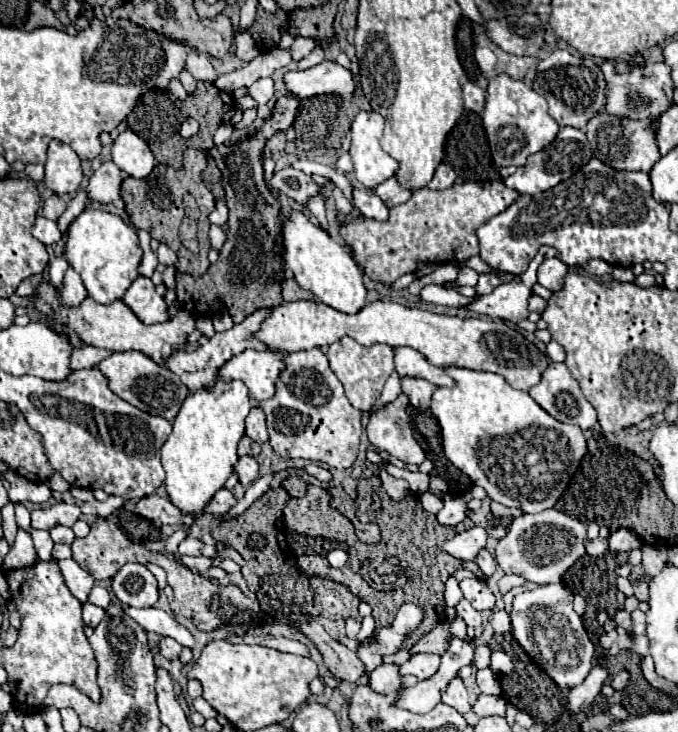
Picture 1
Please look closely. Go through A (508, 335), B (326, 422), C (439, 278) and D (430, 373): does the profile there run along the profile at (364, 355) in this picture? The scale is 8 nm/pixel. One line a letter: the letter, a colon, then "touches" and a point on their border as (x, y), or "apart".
A: touches (359, 342)
B: touches (340, 382)
C: apart
D: touches (393, 359)

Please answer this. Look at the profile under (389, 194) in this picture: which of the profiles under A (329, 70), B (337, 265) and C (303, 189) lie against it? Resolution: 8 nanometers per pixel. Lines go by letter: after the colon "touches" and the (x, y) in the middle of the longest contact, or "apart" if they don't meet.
A: apart
B: apart
C: apart

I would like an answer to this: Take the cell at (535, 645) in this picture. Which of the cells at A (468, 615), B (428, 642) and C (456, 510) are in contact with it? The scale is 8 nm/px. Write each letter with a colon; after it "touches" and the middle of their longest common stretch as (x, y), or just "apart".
A: apart
B: apart
C: apart

